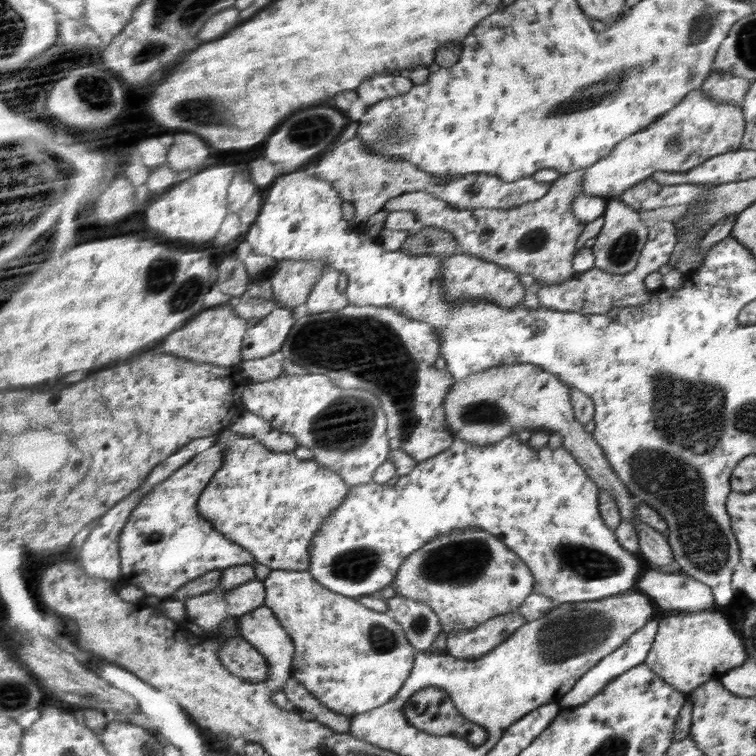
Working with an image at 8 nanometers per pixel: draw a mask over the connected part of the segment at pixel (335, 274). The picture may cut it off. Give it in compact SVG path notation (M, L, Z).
M332 270L320 276L312 288L306 306L310 315L334 312L347 308L347 294L338 290L340 272Z

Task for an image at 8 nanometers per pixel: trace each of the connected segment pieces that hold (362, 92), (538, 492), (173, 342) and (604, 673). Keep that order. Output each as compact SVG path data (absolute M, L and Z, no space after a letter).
M374 74L356 90L358 98L346 112L352 114L354 128L357 128L360 117L364 116L366 109L380 102L385 98L390 98L398 94L406 93L412 88L412 81L408 77L388 76L388 74Z
M510 434L502 441L488 444L487 446L468 446L471 443L467 442L467 440L454 440L451 449L430 458L428 461L417 463L406 476L402 476L398 480L384 485L370 482L366 485L356 484L356 486L349 486L346 500L340 504L339 508L330 517L322 522L320 532L312 540L308 574L312 575L312 578L324 588L351 599L358 596L376 595L383 588L392 584L392 581L396 578L396 573L402 568L403 562L412 553L422 549L424 545L427 545L434 538L450 534L452 530L482 528L482 530L490 532L492 536L499 538L500 542L503 542L510 550L515 551L527 563L531 574L535 578L534 592L548 596L556 607L562 604L570 604L571 602L598 601L602 598L614 597L622 594L622 592L628 592L630 588L634 588L634 584L639 584L638 576L640 576L640 572L638 570L640 570L640 564L632 556L632 552L624 550L624 546L619 542L615 530L603 522L599 512L599 485L580 466L580 462L567 448L561 447L552 450L552 448L544 446L543 448L535 449L526 442L520 442L517 435Z
M233 302L210 307L200 313L188 326L176 331L164 342L162 350L168 354L189 358L199 363L212 363L220 366L238 365L242 361L242 340L251 325L248 319L234 313Z
M658 618L656 621L648 622L646 630L642 634L631 637L615 653L608 654L608 657L604 658L604 662L596 662L596 670L592 670L592 674L588 674L588 678L584 678L584 682L580 682L580 686L576 686L576 690L572 690L572 694L566 694L558 702L559 705L568 708L584 704L586 700L590 700L598 692L602 692L608 682L612 682L620 674L624 674L630 668L646 661L658 630L658 624Z

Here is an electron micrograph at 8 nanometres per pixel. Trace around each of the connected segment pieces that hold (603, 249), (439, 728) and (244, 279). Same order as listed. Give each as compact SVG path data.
M615 198L606 200L606 212L602 214L604 225L595 236L595 244L590 248L594 253L594 267L615 275L628 274L638 264L640 252L648 238L648 227L643 220L644 214L628 206L627 203Z
M434 686L422 688L416 694L412 694L412 698L404 704L402 712L404 712L407 722L410 722L413 728L433 735L454 735L476 745L483 744L488 738L488 731L483 726L464 718L452 704L450 696L444 690L434 688Z
M234 252L223 258L217 266L216 288L220 292L230 294L234 299L244 297L244 291L248 289L251 280L246 264L239 260Z

